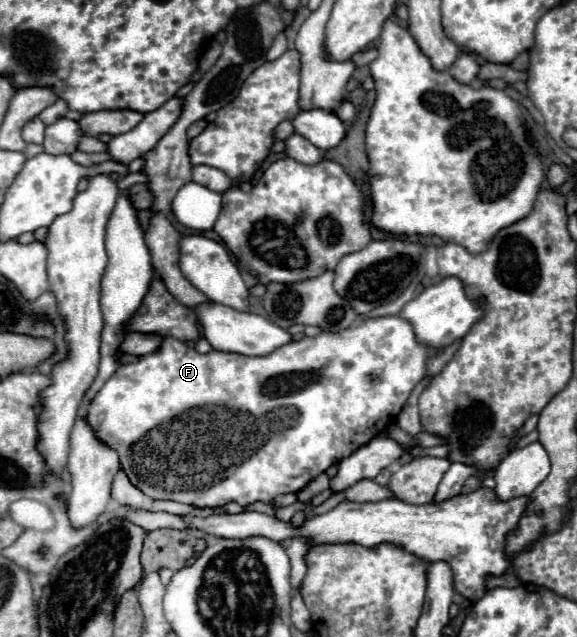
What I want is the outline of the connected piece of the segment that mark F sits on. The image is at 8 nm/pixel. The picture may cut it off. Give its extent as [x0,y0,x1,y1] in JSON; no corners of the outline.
[86,316,438,508]

